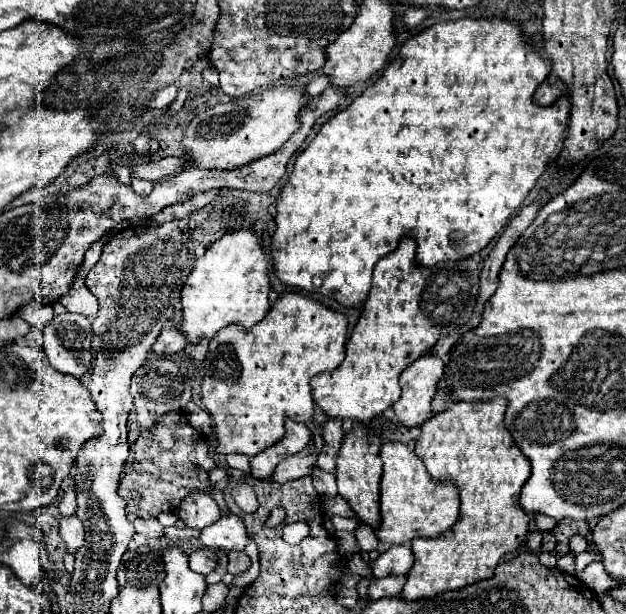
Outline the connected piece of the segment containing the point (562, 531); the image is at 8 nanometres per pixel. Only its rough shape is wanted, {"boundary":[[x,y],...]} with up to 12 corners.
{"boundary":[[562,519],[550,533],[556,537],[556,555],[570,551],[572,519]]}

